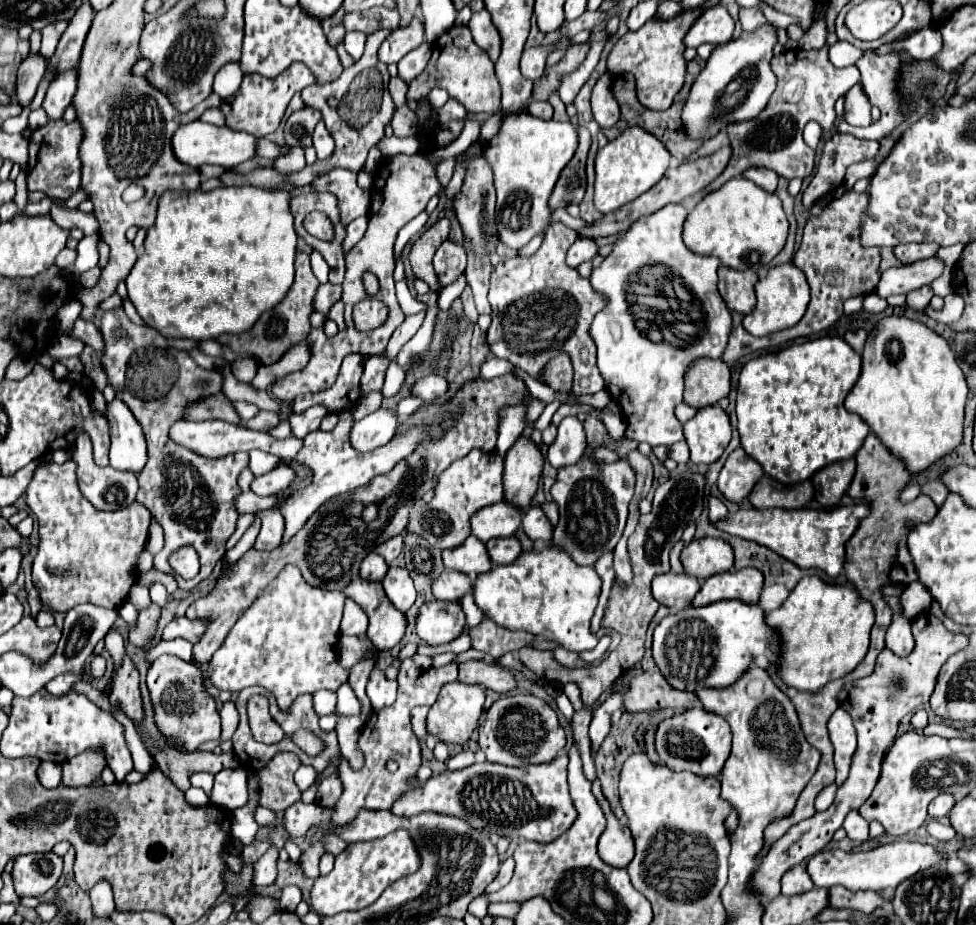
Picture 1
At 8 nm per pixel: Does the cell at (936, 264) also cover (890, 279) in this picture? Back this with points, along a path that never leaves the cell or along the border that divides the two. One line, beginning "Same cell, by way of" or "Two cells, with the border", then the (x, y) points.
Same cell, by way of (913, 269)

